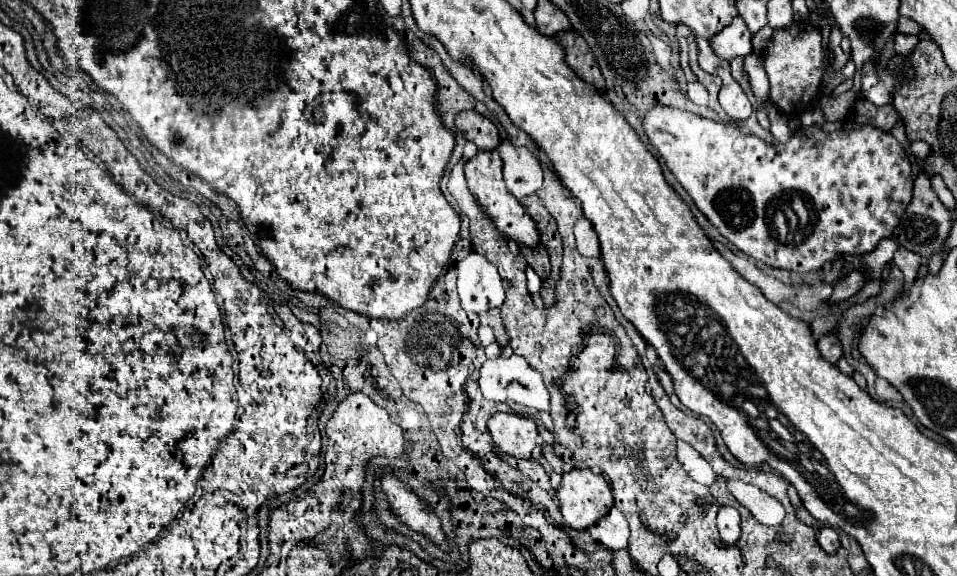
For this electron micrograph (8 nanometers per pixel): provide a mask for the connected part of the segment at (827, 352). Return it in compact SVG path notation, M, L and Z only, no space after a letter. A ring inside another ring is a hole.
M826 333L820 341L818 341L818 349L824 355L824 359L828 359L830 363L836 363L842 357L842 345L838 341L836 333Z

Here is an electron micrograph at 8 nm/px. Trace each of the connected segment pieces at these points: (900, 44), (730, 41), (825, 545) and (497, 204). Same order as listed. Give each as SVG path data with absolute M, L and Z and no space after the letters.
M896 33L896 53L898 55L908 55L912 53L912 49L918 45L918 37L916 35L904 35L904 33Z
M734 17L734 21L728 25L728 29L722 29L716 37L712 37L712 47L716 49L718 57L724 57L730 61L738 55L752 53L752 35L744 23L742 17Z
M822 527L820 531L818 531L818 543L820 543L820 547L826 551L826 553L836 553L838 551L838 547L840 547L840 541L838 541L838 533L832 529L832 527Z
M478 151L472 159L464 163L464 173L466 173L466 181L468 181L472 195L478 197L480 205L486 209L486 213L492 217L492 221L504 233L504 237L530 245L530 247L534 247L540 241L536 223L526 213L526 209L520 205L520 201L506 189L506 183L502 177L502 159L498 151Z

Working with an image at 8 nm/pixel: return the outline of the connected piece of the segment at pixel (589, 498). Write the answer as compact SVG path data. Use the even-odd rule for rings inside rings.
M572 469L564 473L562 483L556 489L556 497L558 497L558 505L560 505L560 513L564 521L578 531L588 529L614 507L614 497L612 497L612 489L608 481L604 479L604 475L596 475L590 469Z

